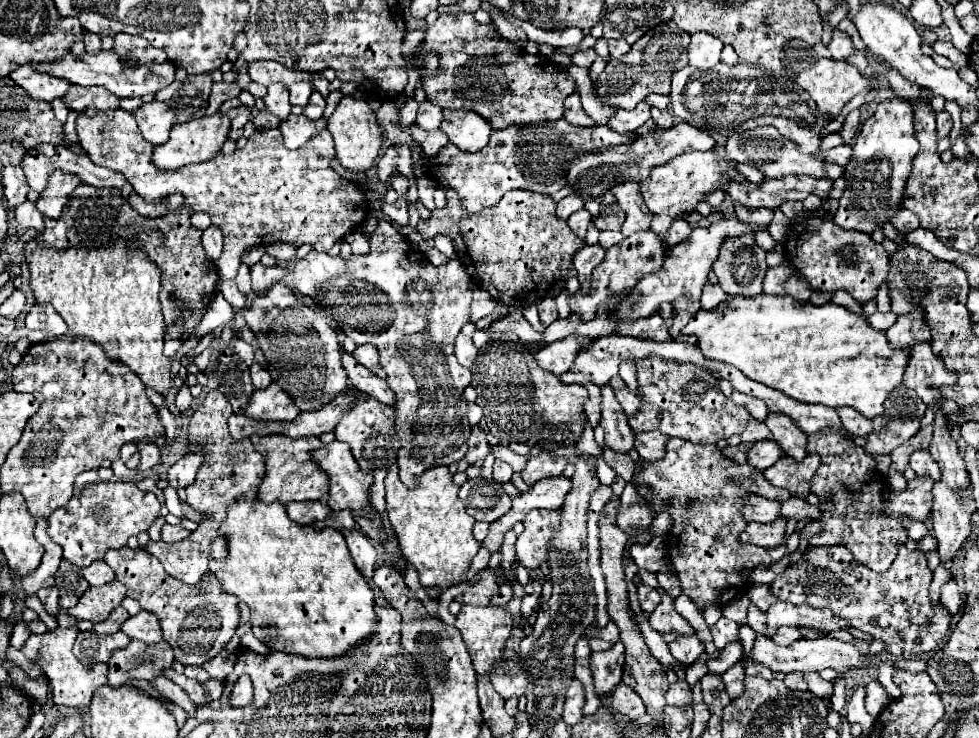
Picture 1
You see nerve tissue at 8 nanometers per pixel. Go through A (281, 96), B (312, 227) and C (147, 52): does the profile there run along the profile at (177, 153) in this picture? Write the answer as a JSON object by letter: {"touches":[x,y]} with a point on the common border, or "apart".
{"A":"apart","B":{"touches":[179,167]},"C":"apart"}

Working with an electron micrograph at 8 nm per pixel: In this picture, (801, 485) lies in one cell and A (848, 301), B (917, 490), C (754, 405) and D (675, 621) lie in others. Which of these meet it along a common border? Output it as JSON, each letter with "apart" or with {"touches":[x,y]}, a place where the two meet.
{"A":"apart","B":{"touches":[816,468]},"C":"apart","D":"apart"}

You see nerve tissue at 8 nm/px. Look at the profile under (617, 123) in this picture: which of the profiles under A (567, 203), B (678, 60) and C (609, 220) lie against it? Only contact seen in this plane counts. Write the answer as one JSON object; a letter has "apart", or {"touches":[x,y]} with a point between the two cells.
{"A":"apart","B":{"touches":[631,109]},"C":"apart"}

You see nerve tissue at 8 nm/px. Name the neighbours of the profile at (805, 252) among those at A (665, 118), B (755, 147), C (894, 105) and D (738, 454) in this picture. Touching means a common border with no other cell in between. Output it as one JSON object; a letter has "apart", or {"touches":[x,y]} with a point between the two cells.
{"A":"apart","B":"apart","C":{"touches":[848,229]},"D":"apart"}

